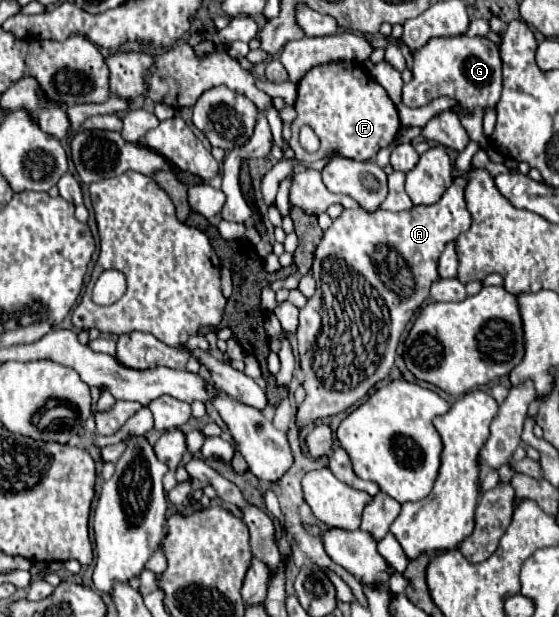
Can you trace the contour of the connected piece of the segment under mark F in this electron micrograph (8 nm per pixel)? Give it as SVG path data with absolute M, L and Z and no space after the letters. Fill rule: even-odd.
M328 62L310 68L298 82L296 118L292 122L290 148L296 152L296 160L312 164L320 158L328 158L340 152L352 160L374 160L378 150L392 144L400 130L400 118L388 92L370 76L360 62ZM302 126L310 126L320 138L318 152L306 152L298 142Z

